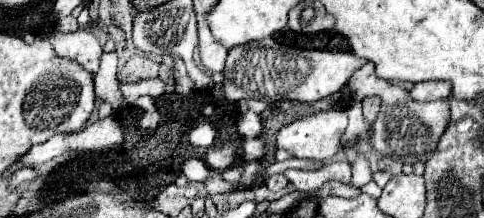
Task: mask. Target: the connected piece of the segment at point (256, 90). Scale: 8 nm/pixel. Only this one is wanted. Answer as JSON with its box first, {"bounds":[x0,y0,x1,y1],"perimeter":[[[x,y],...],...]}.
{"bounds":[224,37,366,103],"perimeter":[[[272,37],[258,43],[248,43],[244,47],[234,47],[228,53],[224,67],[224,95],[228,101],[238,101],[246,97],[264,99],[266,103],[294,99],[294,101],[320,101],[336,91],[340,91],[350,75],[360,69],[366,61],[358,59],[350,51],[324,51],[324,49],[304,49],[284,47],[274,43]]]}

